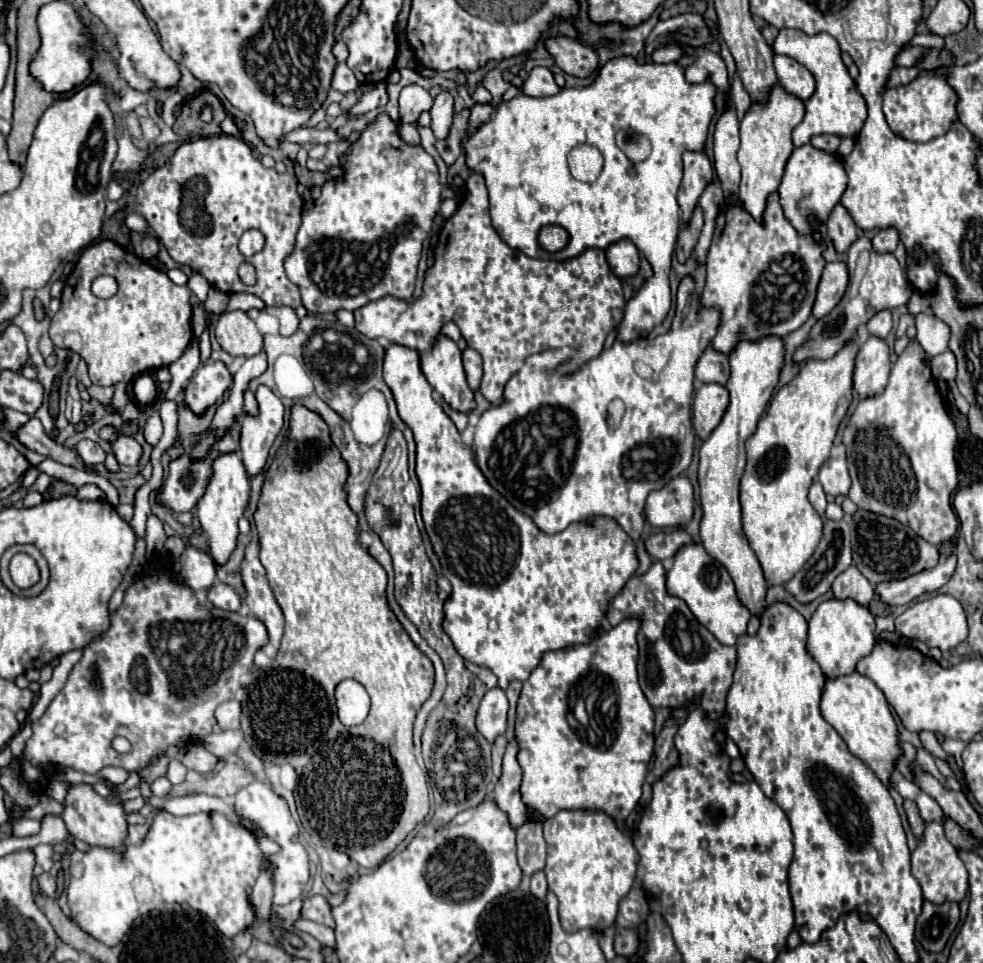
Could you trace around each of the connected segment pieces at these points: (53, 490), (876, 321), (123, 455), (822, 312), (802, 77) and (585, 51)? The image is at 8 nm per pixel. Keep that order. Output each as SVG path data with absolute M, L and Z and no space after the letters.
M54 480L54 482L48 486L48 490L44 492L44 498L50 500L50 498L58 498L58 496L62 496L62 494L72 494L72 496L74 496L74 494L76 494L76 488L74 488L72 484Z
M880 310L876 312L876 316L872 316L866 324L868 332L874 334L874 336L880 336L880 338L886 338L890 328L892 328L892 314L890 310Z
M118 436L116 442L112 444L112 452L116 460L126 466L138 466L142 458L142 446L130 436Z
M830 262L824 268L820 286L818 286L818 296L814 302L814 312L812 316L822 318L830 314L838 302L842 300L846 288L848 288L848 264L846 262Z
M774 56L774 68L778 74L778 82L792 92L794 96L808 100L816 90L816 80L808 68L798 64L788 56Z
M554 38L546 42L548 52L554 56L556 64L570 76L588 78L598 68L598 56L592 48L582 46L570 38Z

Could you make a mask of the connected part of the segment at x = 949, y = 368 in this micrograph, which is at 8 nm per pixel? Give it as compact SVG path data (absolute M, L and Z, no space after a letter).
M950 350L932 358L930 366L932 366L932 372L934 372L936 380L946 380L948 382L948 380L956 378L956 360L954 360L954 354Z

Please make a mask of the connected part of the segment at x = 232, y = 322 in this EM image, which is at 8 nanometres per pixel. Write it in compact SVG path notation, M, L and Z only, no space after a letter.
M244 310L224 312L216 322L216 340L230 356L256 356L262 352L264 342L254 320Z

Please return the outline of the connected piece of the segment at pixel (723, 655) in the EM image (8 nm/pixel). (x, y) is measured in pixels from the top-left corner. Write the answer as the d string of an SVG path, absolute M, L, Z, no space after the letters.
M652 562L650 570L642 576L632 576L622 592L610 602L608 620L610 624L622 622L626 616L642 618L642 628L638 634L640 660L638 674L640 686L652 706L678 706L674 716L666 722L664 730L656 738L656 766L646 776L648 782L658 780L670 766L678 762L678 752L674 748L676 726L686 718L686 708L698 698L698 704L716 718L726 710L726 692L732 684L732 674L736 666L736 648L720 644L702 624L694 618L684 600L672 596L666 590L666 570L662 562Z

